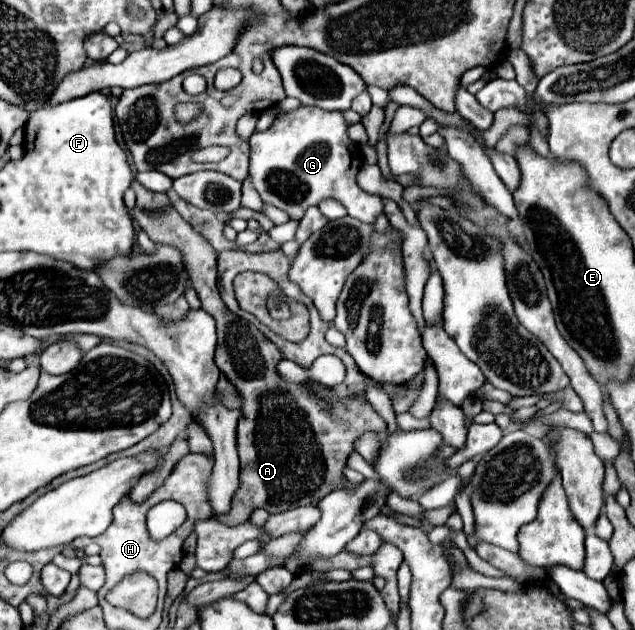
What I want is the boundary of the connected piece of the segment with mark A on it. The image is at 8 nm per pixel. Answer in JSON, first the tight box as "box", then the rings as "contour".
{"box":[129,206,387,526],"contour":[[[135,206],[129,210],[129,214],[139,222],[139,226],[149,234],[149,238],[153,242],[167,242],[167,244],[179,246],[183,260],[187,262],[187,272],[191,276],[191,284],[201,300],[201,308],[205,312],[209,312],[217,322],[217,338],[219,340],[217,340],[215,364],[219,366],[221,372],[225,372],[225,376],[237,386],[237,390],[243,396],[243,418],[239,420],[239,426],[237,426],[241,486],[235,492],[231,512],[225,516],[219,516],[217,520],[227,526],[237,526],[237,524],[243,524],[255,508],[265,508],[269,514],[275,514],[275,512],[285,512],[295,506],[307,506],[307,504],[317,506],[325,494],[343,488],[347,482],[343,476],[343,468],[347,466],[347,458],[353,452],[355,440],[367,430],[373,430],[377,434],[383,434],[387,430],[381,416],[373,410],[373,406],[365,398],[345,398],[341,402],[333,402],[333,406],[331,406],[327,400],[319,398],[311,390],[311,382],[305,382],[299,386],[283,382],[279,378],[279,374],[275,374],[277,364],[283,358],[279,354],[279,348],[271,340],[267,340],[261,332],[257,332],[257,328],[251,322],[241,320],[237,314],[233,314],[223,304],[223,300],[219,296],[219,288],[217,288],[217,254],[211,248],[211,244],[201,234],[197,234],[179,216],[179,212],[173,206],[167,206],[165,210],[157,210],[157,212],[149,212],[149,210]]]}

